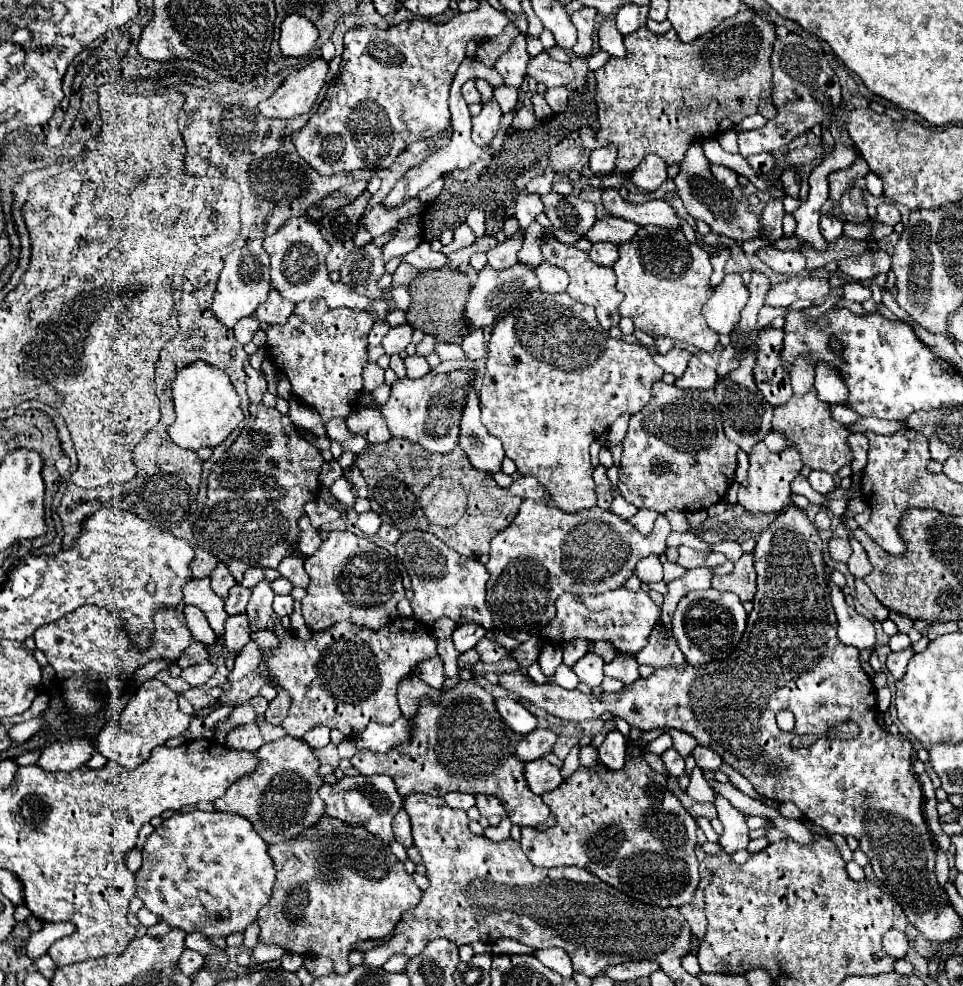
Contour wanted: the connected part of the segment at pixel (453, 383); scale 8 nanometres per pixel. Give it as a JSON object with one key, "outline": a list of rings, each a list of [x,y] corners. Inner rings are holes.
{"outline":[[[454,370],[448,374],[426,374],[418,380],[398,380],[392,386],[392,394],[386,404],[380,406],[380,414],[384,416],[388,430],[392,438],[408,440],[410,444],[420,444],[426,452],[452,452],[458,444],[458,424],[460,424],[460,412],[464,406],[466,396],[466,382],[468,378],[476,378],[474,372]]]}

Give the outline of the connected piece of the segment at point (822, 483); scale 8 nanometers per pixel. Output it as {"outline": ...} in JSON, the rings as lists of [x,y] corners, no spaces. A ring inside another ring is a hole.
{"outline":[[[812,470],[810,476],[808,476],[808,480],[810,480],[812,488],[814,488],[816,492],[824,494],[824,496],[836,490],[836,486],[834,486],[834,478],[832,478],[830,474],[826,474],[826,472],[816,472],[816,470]]]}

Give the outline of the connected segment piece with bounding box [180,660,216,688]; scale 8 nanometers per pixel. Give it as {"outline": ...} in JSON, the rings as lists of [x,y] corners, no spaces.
{"outline":[[[206,660],[206,662],[202,662],[202,664],[194,664],[194,666],[186,668],[186,670],[182,670],[180,676],[182,676],[192,688],[198,688],[198,686],[204,686],[214,672],[216,672],[216,666]]]}

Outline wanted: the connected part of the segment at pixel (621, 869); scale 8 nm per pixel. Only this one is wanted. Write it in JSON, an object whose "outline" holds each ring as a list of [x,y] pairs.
{"outline":[[[636,746],[630,748],[630,754],[628,754],[628,760],[624,764],[622,770],[618,772],[612,772],[608,768],[604,768],[600,762],[596,762],[594,768],[586,768],[586,766],[580,766],[570,778],[566,778],[558,788],[550,790],[550,792],[544,792],[542,794],[542,800],[548,804],[548,808],[552,810],[552,814],[556,816],[556,826],[554,828],[548,828],[544,832],[538,832],[534,828],[522,828],[522,852],[532,860],[532,864],[538,864],[538,866],[544,866],[544,868],[552,868],[552,866],[578,866],[578,868],[586,868],[588,872],[596,874],[598,878],[602,878],[606,884],[612,884],[612,888],[624,892],[626,896],[642,902],[642,904],[650,904],[650,906],[658,906],[658,908],[680,908],[684,904],[688,904],[698,888],[698,882],[700,882],[700,876],[698,876],[698,860],[696,860],[696,854],[694,854],[694,848],[696,848],[696,822],[694,818],[682,808],[680,800],[670,794],[668,786],[666,786],[666,776],[654,772],[648,762],[642,758],[640,750]]]}

